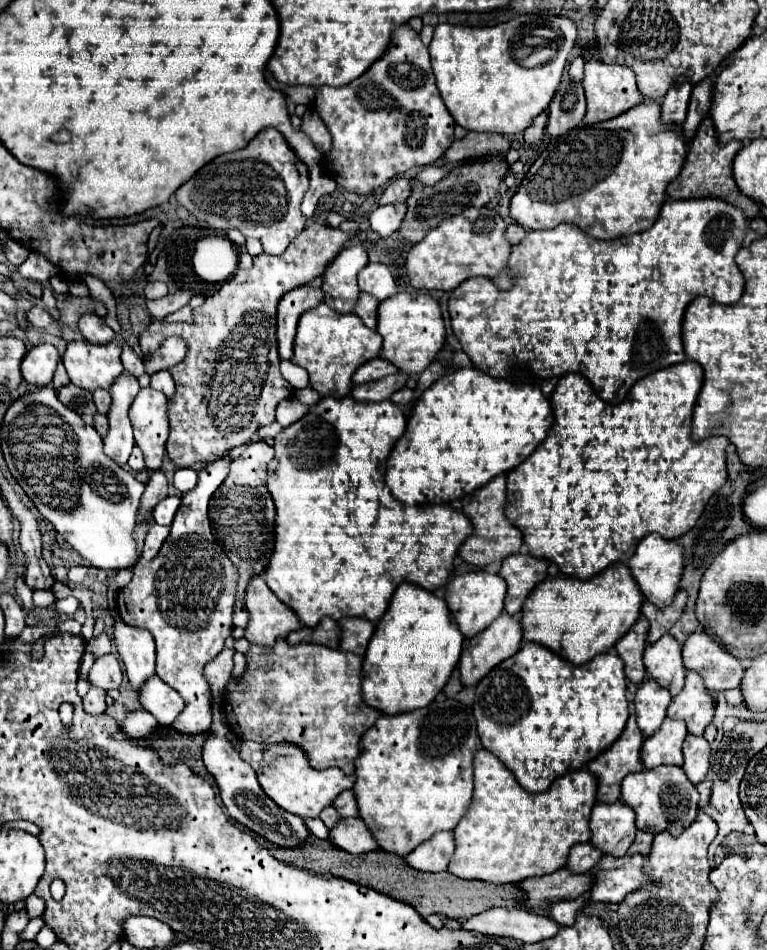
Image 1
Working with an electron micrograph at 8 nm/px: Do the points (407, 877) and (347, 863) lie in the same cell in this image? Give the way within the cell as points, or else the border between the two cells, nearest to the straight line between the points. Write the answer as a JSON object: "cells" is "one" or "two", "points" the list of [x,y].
{"cells":"one","points":[[376,873]]}

